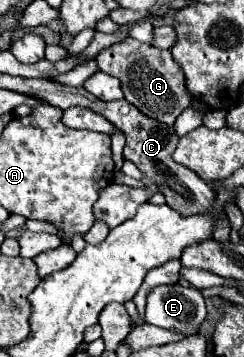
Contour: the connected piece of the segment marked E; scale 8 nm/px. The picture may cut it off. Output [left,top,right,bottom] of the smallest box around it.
[144,283,206,335]

